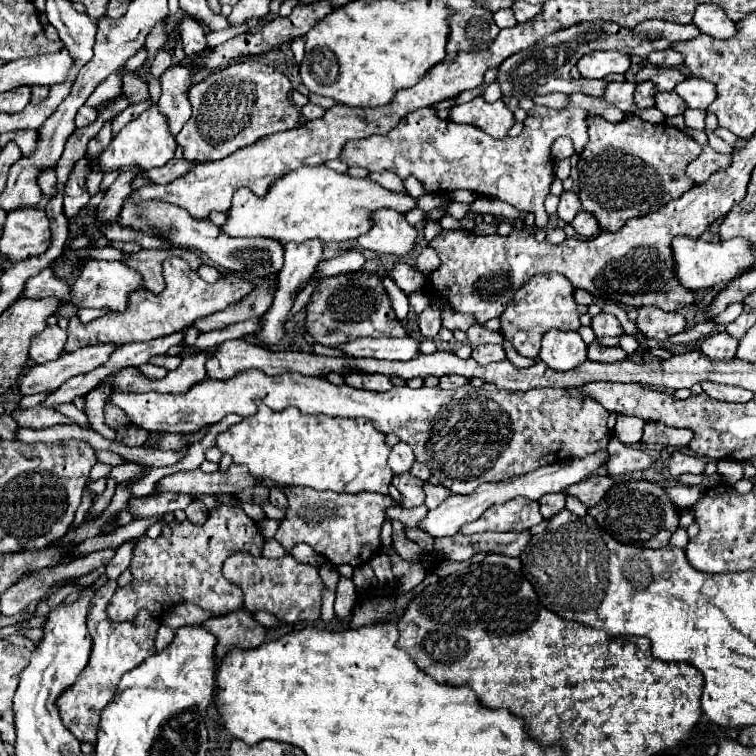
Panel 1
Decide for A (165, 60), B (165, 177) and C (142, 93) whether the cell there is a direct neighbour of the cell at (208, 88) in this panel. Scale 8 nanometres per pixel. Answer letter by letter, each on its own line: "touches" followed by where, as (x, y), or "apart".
A: apart
B: touches (190, 159)
C: apart

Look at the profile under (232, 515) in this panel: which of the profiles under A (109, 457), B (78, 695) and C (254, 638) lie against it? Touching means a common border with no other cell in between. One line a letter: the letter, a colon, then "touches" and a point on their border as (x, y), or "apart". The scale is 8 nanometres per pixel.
A: apart
B: touches (128, 620)
C: touches (234, 609)

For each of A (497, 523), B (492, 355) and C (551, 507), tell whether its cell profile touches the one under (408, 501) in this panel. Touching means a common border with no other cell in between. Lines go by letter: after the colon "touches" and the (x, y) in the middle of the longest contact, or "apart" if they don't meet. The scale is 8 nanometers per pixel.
A: apart
B: apart
C: apart

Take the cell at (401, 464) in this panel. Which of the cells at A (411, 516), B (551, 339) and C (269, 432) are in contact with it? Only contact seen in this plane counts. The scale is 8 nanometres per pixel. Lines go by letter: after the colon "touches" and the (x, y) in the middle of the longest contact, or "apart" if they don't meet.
A: apart
B: apart
C: touches (388, 464)

